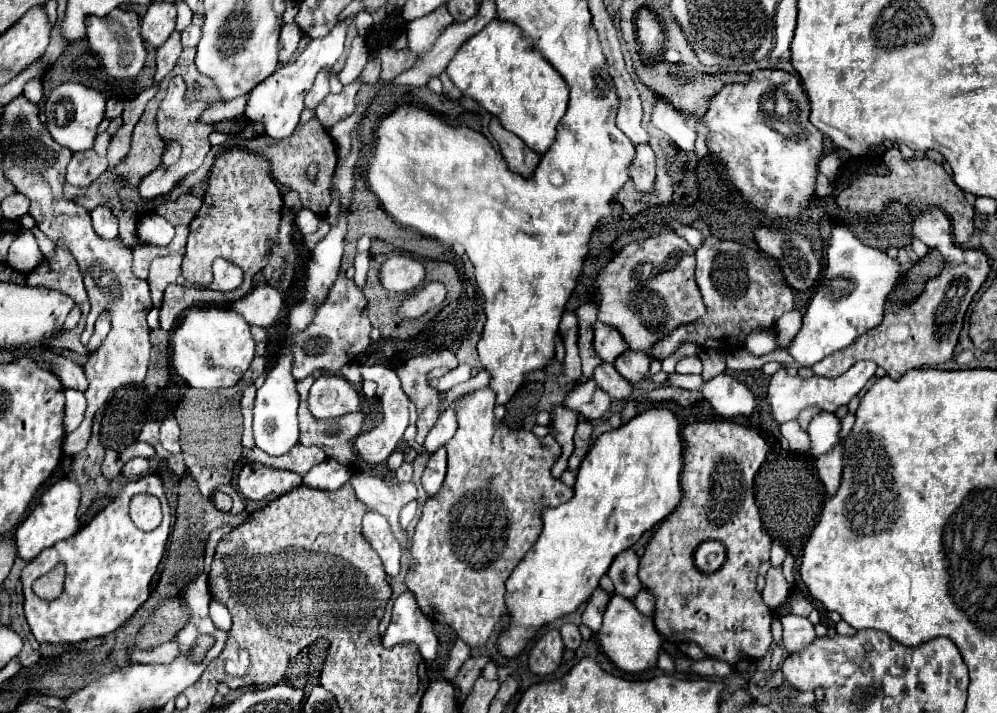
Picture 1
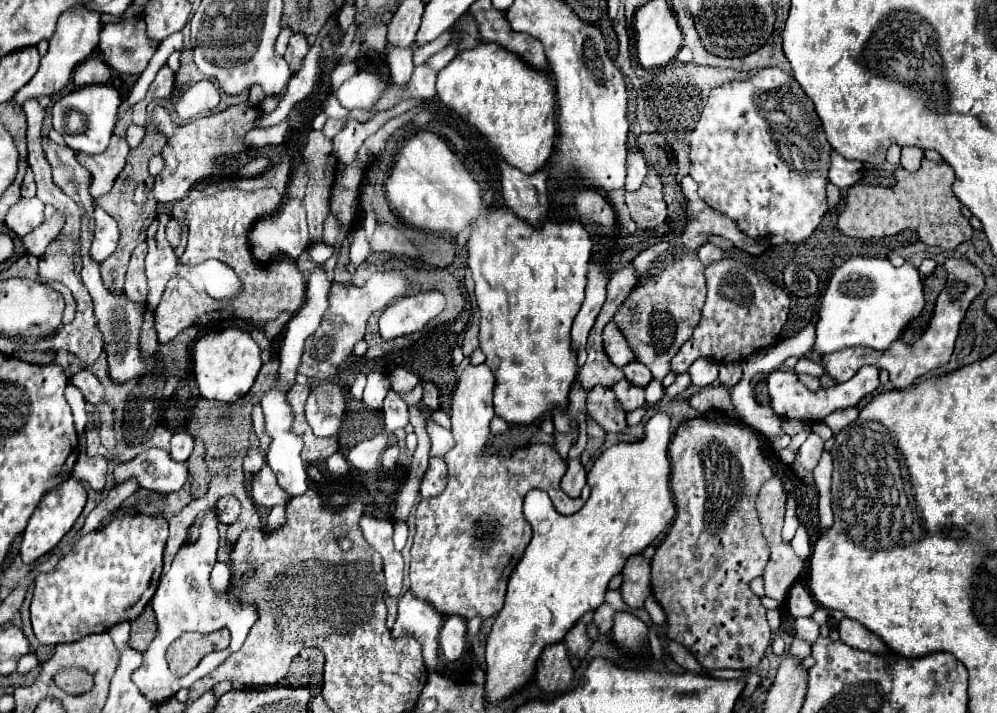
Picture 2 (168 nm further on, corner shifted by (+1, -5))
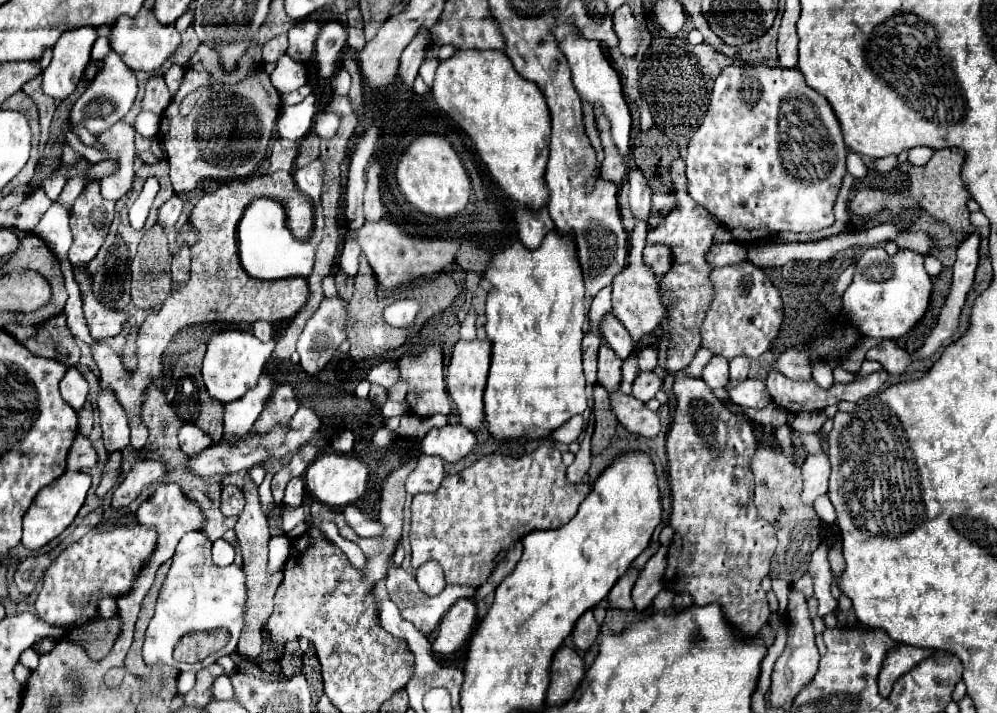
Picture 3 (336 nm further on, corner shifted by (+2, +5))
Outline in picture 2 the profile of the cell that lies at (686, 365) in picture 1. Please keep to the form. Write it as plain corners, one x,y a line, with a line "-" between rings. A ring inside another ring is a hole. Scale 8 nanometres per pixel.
698,359
696,363
692,363
688,367
688,375
690,375
692,383
698,387
712,385
718,377
718,363
712,359

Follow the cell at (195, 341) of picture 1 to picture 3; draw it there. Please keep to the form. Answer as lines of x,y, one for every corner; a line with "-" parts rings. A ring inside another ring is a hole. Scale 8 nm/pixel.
223,331
213,335
207,343
207,355
203,361
203,381
209,395
221,403
241,399
249,389
257,385
257,379
263,373
265,363
271,357
273,349
275,341
263,343
255,335
243,331

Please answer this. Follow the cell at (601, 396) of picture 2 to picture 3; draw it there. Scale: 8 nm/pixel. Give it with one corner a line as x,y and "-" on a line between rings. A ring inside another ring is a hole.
621,391
611,393
611,407
619,419
619,423
629,429
631,433
643,435
643,437
657,437
661,431
659,417
655,411
649,411
645,403
641,403
635,397
627,397

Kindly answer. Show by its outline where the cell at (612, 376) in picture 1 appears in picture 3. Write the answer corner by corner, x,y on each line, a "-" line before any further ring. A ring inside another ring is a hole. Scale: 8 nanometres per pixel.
655,371
651,373
639,373
635,383
633,383
633,397
647,403
649,399
653,399
657,395
657,391
663,385
663,377
657,375

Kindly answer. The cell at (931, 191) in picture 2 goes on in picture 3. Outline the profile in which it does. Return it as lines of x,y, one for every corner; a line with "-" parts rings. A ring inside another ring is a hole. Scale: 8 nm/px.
957,147
951,149
939,149
933,153
931,161
925,167
911,167
909,177
911,177
911,187
905,193
899,195
889,195
887,191
877,191
877,189
861,189
857,191
855,199
849,203
851,211
857,215
871,215
881,209
889,209
893,213
899,213
901,209
921,205
927,209
935,219
945,221
951,229
967,229
969,223
969,209
967,203
971,199
969,191
965,189
961,181
961,165
965,161
965,153

